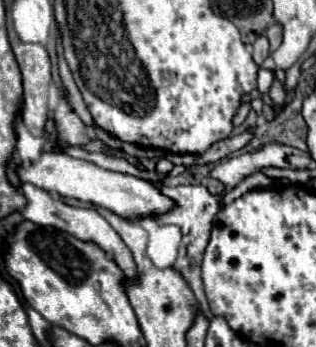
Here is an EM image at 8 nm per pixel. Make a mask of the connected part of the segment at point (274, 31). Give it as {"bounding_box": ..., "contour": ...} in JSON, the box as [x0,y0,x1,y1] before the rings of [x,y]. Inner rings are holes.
{"bounding_box":[265,24,283,52],"contour":[[[275,24],[275,26],[269,28],[265,34],[267,34],[269,42],[271,42],[271,52],[275,52],[275,50],[279,48],[279,44],[281,44],[281,38],[283,38],[283,30],[281,30],[281,26]]]}

